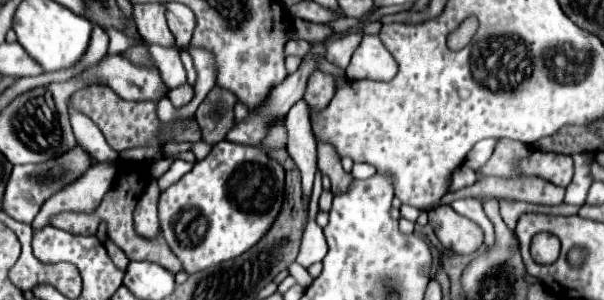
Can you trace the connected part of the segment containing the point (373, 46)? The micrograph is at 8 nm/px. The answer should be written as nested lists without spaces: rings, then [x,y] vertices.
[[[364,35],[360,47],[352,55],[352,61],[346,69],[348,79],[374,79],[388,81],[396,75],[396,61],[386,51],[378,35]]]

